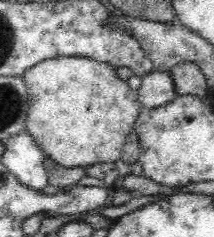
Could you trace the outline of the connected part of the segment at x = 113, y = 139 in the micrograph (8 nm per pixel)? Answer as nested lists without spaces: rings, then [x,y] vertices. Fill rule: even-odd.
[[[85,57],[50,58],[26,70],[19,82],[27,87],[29,99],[25,130],[37,142],[45,157],[64,168],[114,164],[120,159],[126,137],[133,130],[142,106],[137,92],[131,90],[127,82],[120,80],[114,69]]]

